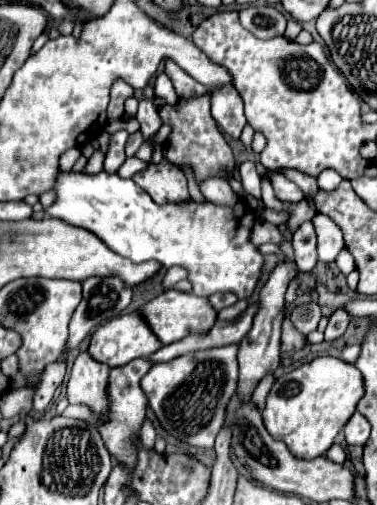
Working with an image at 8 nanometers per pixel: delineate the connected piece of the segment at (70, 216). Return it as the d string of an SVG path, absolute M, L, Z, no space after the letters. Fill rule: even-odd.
M58 171L52 191L56 193L56 201L44 209L48 217L62 219L70 225L84 227L98 235L112 251L118 255L134 261L158 261L164 269L170 269L172 265L180 265L188 269L188 279L192 283L192 291L196 295L208 297L220 291L232 291L238 295L238 299L248 299L254 293L254 287L260 279L262 269L262 255L256 251L256 247L250 243L250 227L256 219L256 211L248 207L246 203L238 201L234 207L218 207L214 203L198 205L194 201L182 203L182 205L156 205L142 187L138 187L132 179L122 179L116 173L82 173L82 171Z

